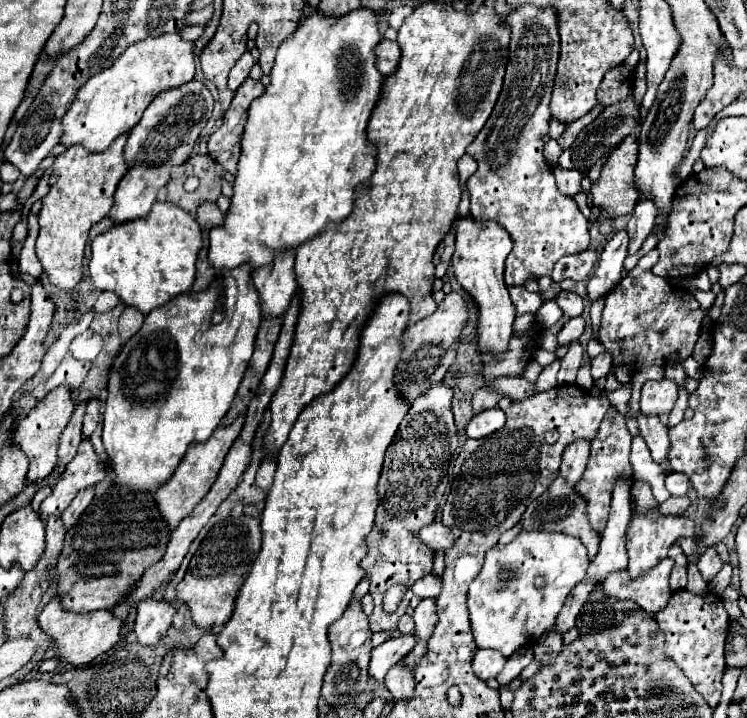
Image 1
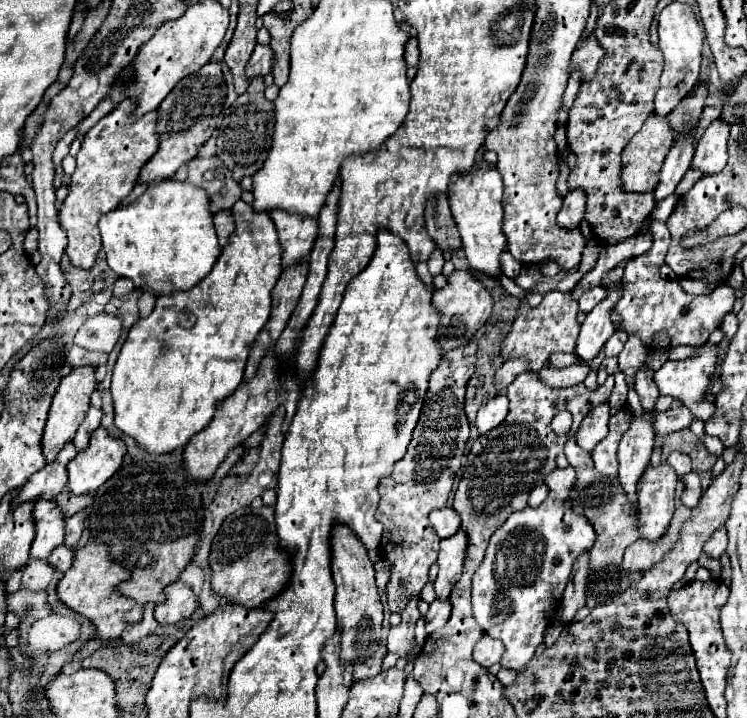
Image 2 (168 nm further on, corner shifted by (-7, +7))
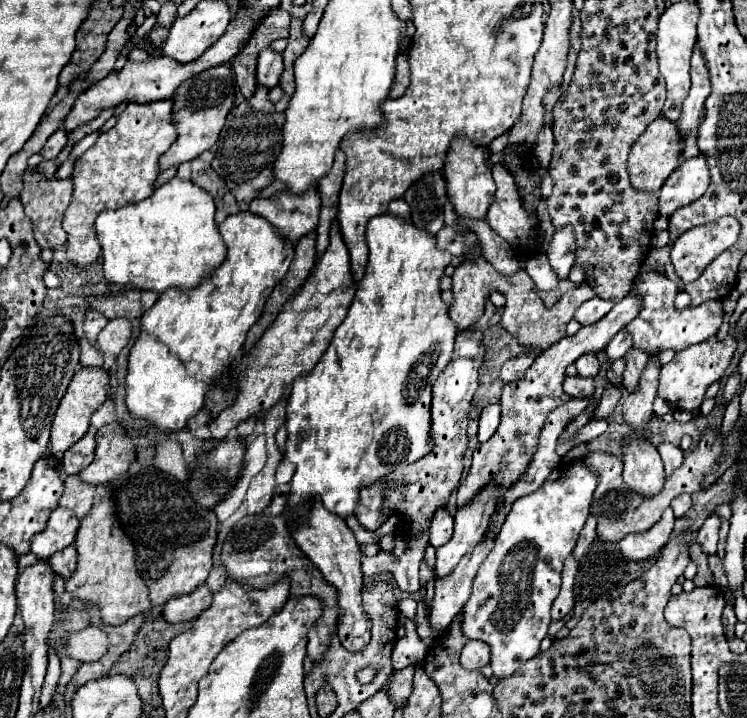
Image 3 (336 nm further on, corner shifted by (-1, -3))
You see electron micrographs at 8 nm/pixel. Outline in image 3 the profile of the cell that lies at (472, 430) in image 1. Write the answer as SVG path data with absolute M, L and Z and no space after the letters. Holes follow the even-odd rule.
M490 404L480 414L480 428L478 428L478 440L486 442L496 432L500 424L500 404Z

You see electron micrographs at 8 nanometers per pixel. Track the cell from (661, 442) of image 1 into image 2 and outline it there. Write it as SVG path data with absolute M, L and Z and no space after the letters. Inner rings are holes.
M642 366L642 368L638 368L638 372L636 372L636 386L634 386L634 390L638 392L638 396L640 396L640 404L642 404L642 408L646 410L646 412L652 412L654 408L656 408L656 402L658 402L658 398L660 398L660 392L658 392L658 388L654 386L654 380L652 380L652 370L648 368L648 366Z

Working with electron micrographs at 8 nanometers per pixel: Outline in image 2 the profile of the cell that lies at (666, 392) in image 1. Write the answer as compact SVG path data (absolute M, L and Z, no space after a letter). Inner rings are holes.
M704 346L700 348L698 356L694 358L688 358L688 360L680 360L680 362L672 362L668 360L660 370L654 372L654 382L660 390L662 396L672 396L672 398L678 398L684 402L684 406L690 408L690 412L696 416L697 419L706 421L713 416L715 412L715 406L713 403L704 398L706 392L708 392L708 386L710 386L710 378L714 374L714 366L716 366L716 354L718 354L718 348L716 346Z

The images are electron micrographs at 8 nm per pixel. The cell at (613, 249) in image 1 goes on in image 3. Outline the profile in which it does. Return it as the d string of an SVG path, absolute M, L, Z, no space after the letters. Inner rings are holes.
M586 354L586 356L582 356L582 358L576 362L576 368L578 368L578 374L580 374L580 376L590 376L590 378L594 378L594 376L598 374L598 370L600 370L600 362L598 362L596 354Z

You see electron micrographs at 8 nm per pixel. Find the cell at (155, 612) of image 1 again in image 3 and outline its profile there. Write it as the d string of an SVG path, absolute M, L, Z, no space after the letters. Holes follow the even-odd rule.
M202 584L192 594L174 596L172 600L168 600L162 614L168 622L188 622L198 618L204 610L208 610L210 604L212 604L212 590L206 584Z

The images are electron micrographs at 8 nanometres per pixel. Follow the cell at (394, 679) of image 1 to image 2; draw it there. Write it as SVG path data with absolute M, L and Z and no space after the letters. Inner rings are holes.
M414 600L404 612L402 612L402 622L396 628L390 628L388 634L388 652L398 654L402 660L410 662L418 656L420 644L414 636L414 624L420 618L418 612L418 600Z

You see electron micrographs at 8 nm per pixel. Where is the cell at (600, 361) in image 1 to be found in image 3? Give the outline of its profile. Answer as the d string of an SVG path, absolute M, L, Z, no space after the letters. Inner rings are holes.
M624 328L624 330L620 330L620 332L610 340L610 344L608 344L608 348L604 350L604 354L606 354L606 358L608 358L610 362L614 362L614 360L622 358L630 348L632 348L632 336L630 336L628 330Z

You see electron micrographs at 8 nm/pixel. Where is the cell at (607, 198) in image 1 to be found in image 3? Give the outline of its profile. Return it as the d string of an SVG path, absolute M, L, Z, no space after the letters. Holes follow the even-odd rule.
M662 116L656 118L632 146L632 152L628 158L630 184L642 192L658 192L660 186L666 182L666 178L674 172L674 168L680 166L678 162L680 154L682 154L682 140L680 140L676 124Z

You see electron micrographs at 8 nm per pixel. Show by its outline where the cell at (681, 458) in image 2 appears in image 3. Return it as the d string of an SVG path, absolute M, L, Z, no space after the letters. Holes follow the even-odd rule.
M662 442L662 444L658 446L658 452L660 452L660 456L662 456L662 462L664 462L666 474L674 472L674 470L682 464L682 460L684 460L682 450L680 450L678 446L670 444L670 442Z

